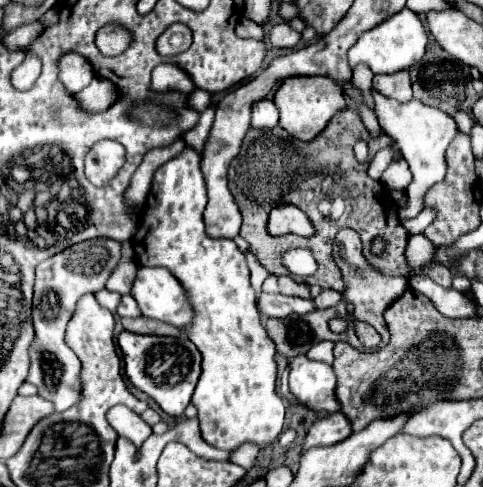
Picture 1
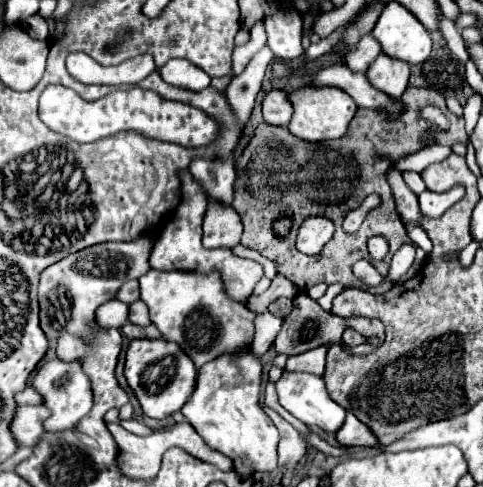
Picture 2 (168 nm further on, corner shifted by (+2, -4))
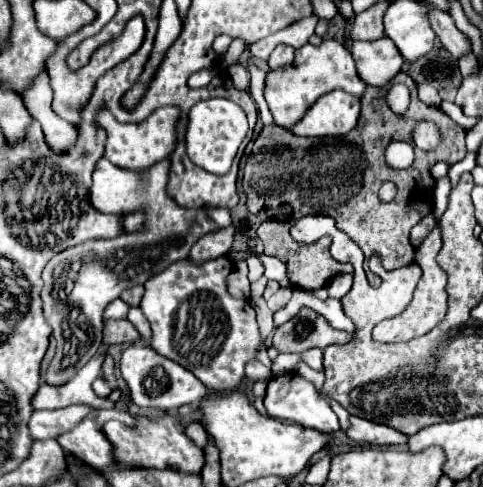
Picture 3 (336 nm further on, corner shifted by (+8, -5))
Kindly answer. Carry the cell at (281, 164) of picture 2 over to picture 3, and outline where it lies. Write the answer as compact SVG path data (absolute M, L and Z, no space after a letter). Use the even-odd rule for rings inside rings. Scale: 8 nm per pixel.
M398 73L394 77L392 83L408 83L410 95L412 95L412 105L414 111L408 111L406 115L396 115L392 113L392 109L386 103L386 95L388 95L388 87L366 87L366 93L362 97L362 113L360 113L360 121L356 125L356 129L352 129L352 133L342 135L342 137L322 137L322 139L306 139L306 137L298 137L294 133L290 133L284 127L278 125L268 125L260 131L258 139L254 141L252 153L246 159L246 167L244 167L244 177L242 177L242 189L246 195L246 207L248 213L258 215L260 211L266 213L266 221L260 223L256 237L262 241L264 245L264 253L278 257L288 271L288 279L292 287L300 287L306 291L312 289L320 289L328 283L330 277L334 277L336 273L352 273L352 265L346 263L338 263L334 261L334 257L330 255L330 237L322 237L318 243L314 245L300 245L290 237L290 227L296 223L296 219L304 217L304 215L328 215L336 221L336 227L340 231L344 231L362 251L364 251L364 271L368 275L368 281L372 287L380 285L380 277L376 273L370 271L368 261L372 257L372 253L376 253L382 261L382 267L386 271L398 269L398 267L406 267L410 263L414 263L414 247L408 239L410 229L426 215L432 211L432 189L434 189L434 179L430 177L430 167L436 161L460 161L466 155L466 147L464 147L464 135L466 131L454 123L444 111L440 111L438 107L430 107L426 103L422 103L418 99L418 89L416 83L406 75L406 73ZM420 119L432 119L434 123L438 123L444 141L434 149L434 151L420 151L416 149L416 159L414 165L408 169L390 169L384 161L384 149L390 141L412 141L412 125ZM384 181L392 181L398 187L398 193L394 197L394 201L390 203L382 203L378 201L378 189Z

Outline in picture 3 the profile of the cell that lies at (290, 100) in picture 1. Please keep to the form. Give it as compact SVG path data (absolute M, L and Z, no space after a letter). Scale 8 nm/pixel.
M330 91L322 95L308 113L292 125L292 133L300 137L346 135L356 127L360 115L360 99L346 91Z

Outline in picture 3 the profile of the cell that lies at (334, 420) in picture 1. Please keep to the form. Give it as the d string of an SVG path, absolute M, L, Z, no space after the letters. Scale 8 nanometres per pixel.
M350 417L350 427L344 431L348 439L368 445L394 445L394 443L406 443L408 437L402 433L396 433L394 429L386 425L378 425L374 421L366 421L360 417Z

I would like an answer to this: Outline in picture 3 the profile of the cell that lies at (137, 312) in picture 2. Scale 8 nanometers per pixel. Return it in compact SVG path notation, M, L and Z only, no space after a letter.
M130 307L128 321L142 333L144 343L150 343L150 325L148 325L148 319L144 317L144 313L142 313L138 307Z

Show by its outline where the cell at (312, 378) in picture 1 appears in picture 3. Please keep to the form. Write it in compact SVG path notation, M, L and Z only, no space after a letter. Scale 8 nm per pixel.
M284 373L284 375L272 377L268 381L268 389L266 389L266 397L264 397L264 407L266 407L270 417L292 421L292 423L298 423L302 427L320 429L322 433L334 433L334 431L340 429L336 413L328 407L328 403L324 399L320 399L320 395L316 393L314 385L308 383L306 379L302 379L298 373Z

